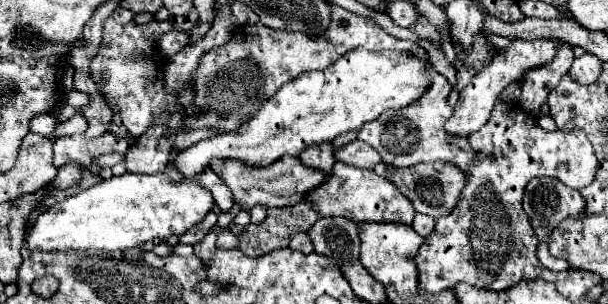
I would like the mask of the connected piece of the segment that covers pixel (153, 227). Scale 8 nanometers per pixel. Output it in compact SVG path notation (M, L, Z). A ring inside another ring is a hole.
M125 173L99 181L93 187L55 203L37 217L37 223L27 227L25 247L31 251L125 251L143 241L163 241L171 235L181 235L197 225L215 205L211 193L195 181L175 183L163 173L139 175Z

